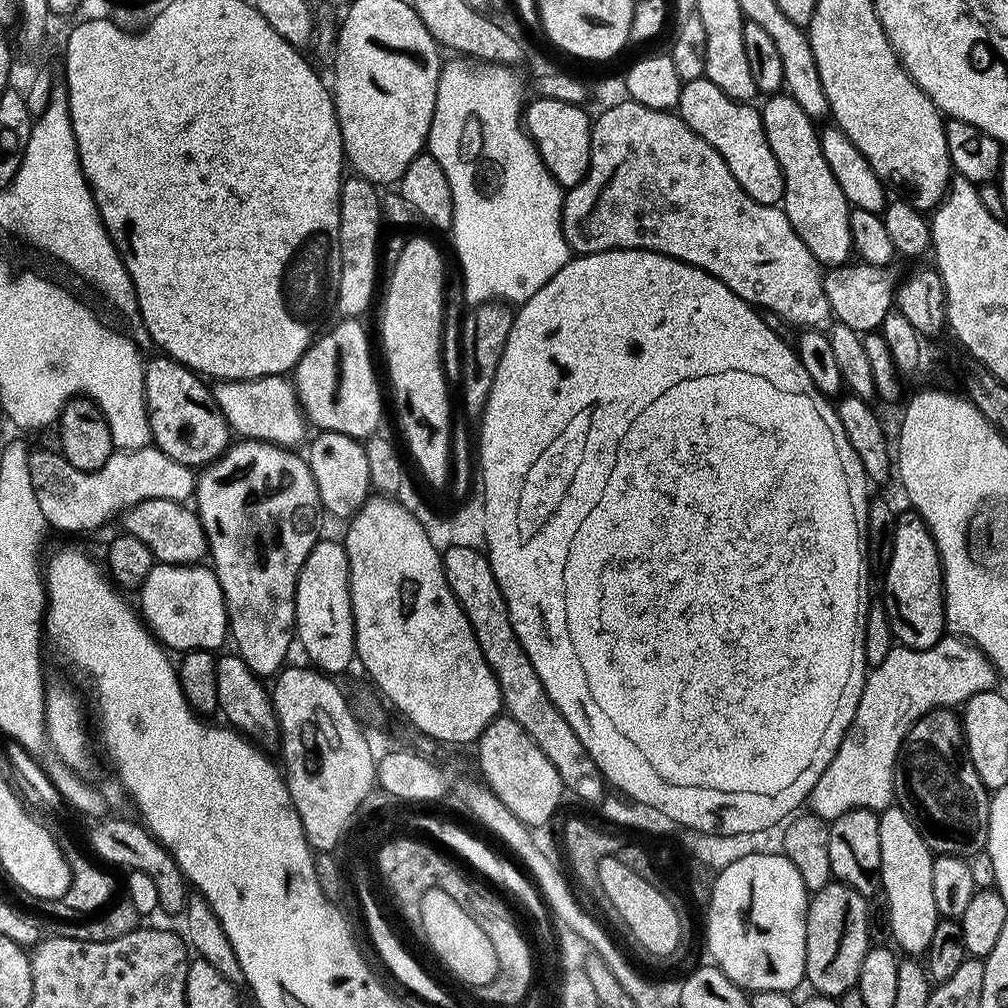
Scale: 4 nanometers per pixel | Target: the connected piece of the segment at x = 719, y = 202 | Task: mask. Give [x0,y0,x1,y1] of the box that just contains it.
[564,98,833,330]

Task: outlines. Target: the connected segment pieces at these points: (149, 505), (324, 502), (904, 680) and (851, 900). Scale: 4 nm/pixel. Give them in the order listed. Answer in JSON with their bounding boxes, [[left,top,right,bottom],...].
[[126,500,209,564],[306,430,372,518],[811,638,996,822],[806,882,870,998]]

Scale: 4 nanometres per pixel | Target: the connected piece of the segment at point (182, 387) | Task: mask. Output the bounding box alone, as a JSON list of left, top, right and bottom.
[144,354,230,466]

